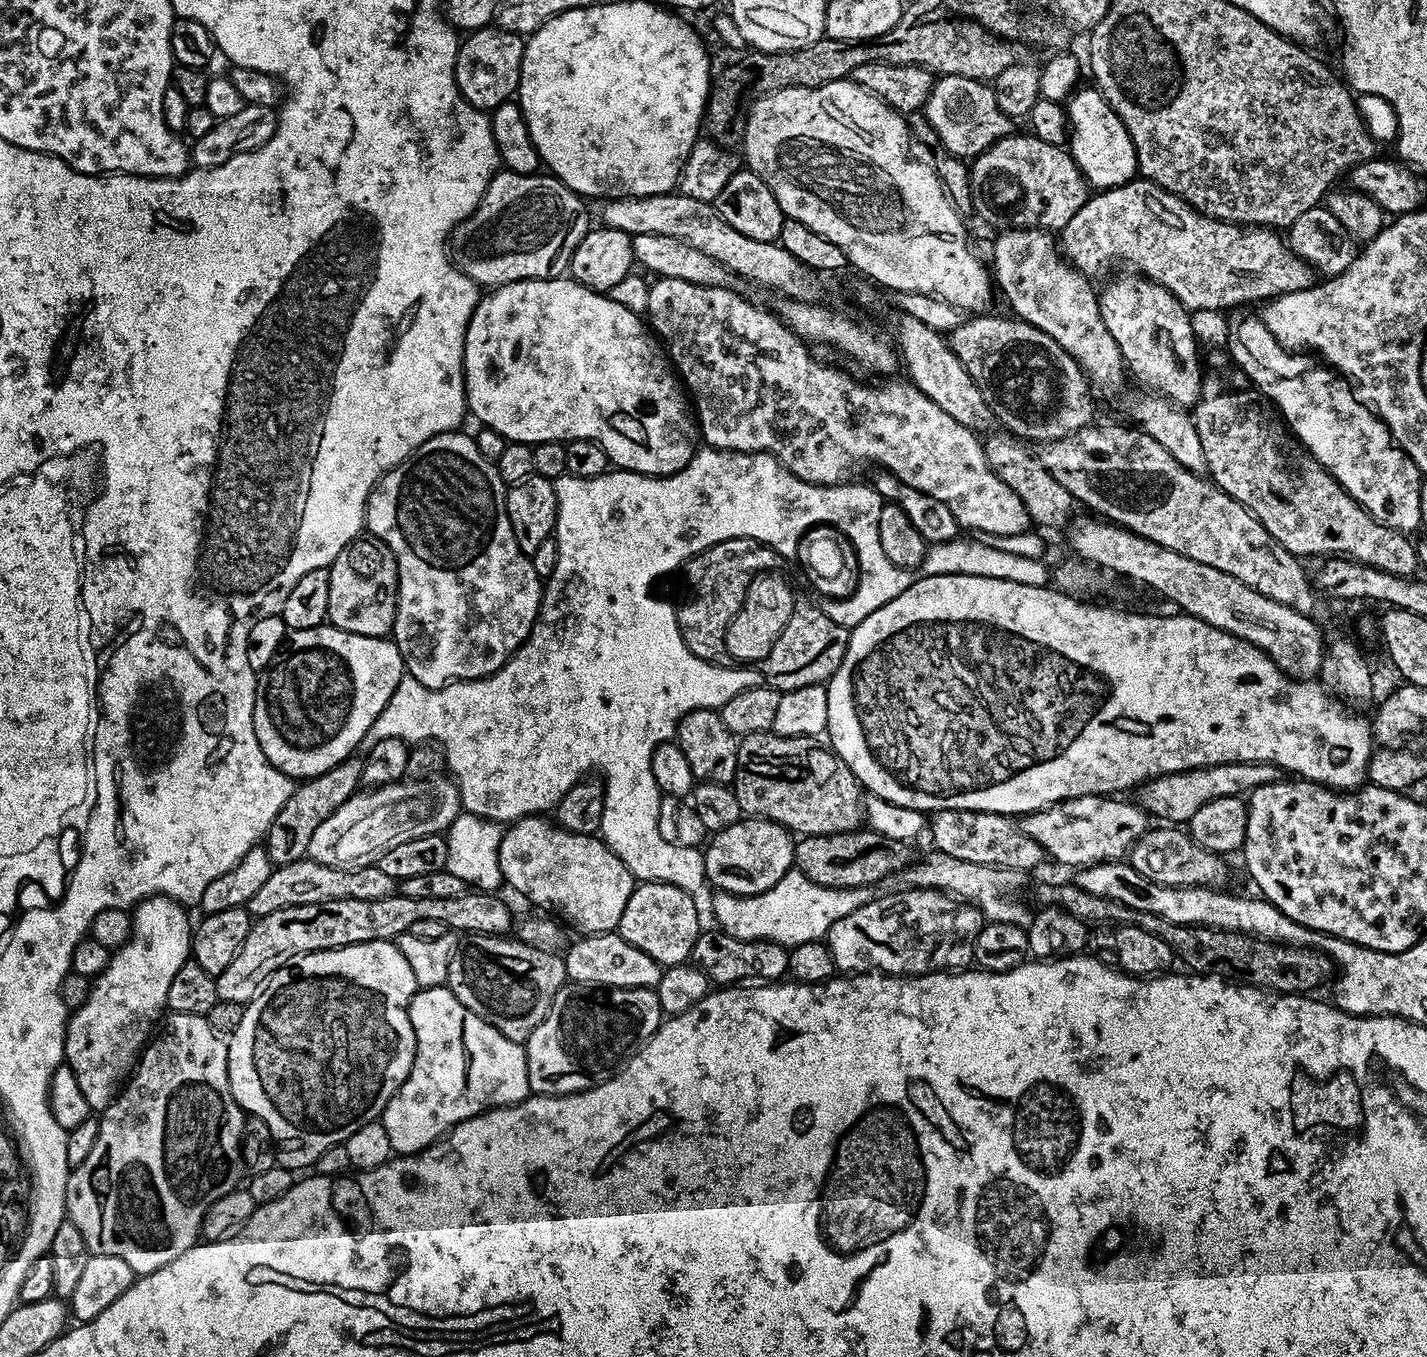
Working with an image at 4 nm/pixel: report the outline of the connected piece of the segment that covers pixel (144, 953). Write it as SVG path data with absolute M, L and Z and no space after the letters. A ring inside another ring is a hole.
M148 896L135 905L130 912L132 935L109 955L108 965L92 980L86 1002L69 1015L64 1058L74 1070L78 1086L82 1086L82 1094L86 1094L89 1109L103 1110L112 1105L161 1019L160 1008L162 1012L166 1005L170 981L192 951L193 925L188 924L184 912L185 905L168 896Z

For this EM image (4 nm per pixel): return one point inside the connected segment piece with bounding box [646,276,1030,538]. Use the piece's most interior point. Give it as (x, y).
(755, 388)

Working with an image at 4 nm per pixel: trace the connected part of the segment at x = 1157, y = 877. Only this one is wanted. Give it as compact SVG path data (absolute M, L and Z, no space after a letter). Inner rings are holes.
M1152 826L1132 844L1126 857L1142 878L1171 888L1216 888L1224 876L1224 864L1215 852L1208 852L1192 841L1192 837L1180 826Z

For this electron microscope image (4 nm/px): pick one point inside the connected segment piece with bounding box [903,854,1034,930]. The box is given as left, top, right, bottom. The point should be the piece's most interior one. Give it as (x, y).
(993, 890)

